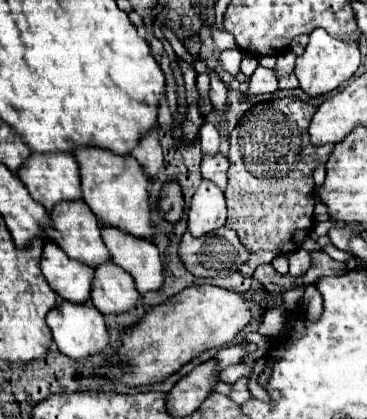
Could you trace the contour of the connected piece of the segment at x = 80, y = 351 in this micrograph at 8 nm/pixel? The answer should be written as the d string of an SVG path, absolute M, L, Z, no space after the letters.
M57 299L57 303L59 305L55 305L47 313L47 325L53 331L53 341L57 343L59 351L71 359L85 359L89 355L105 351L105 347L109 345L109 333L105 329L103 315L95 311L91 303L85 303L83 307L75 307L73 303L63 303L61 299Z

